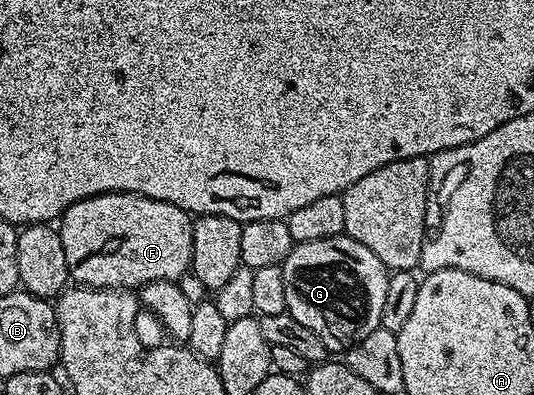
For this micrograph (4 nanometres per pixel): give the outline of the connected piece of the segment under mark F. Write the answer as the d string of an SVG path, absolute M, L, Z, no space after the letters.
M99 194L86 200L78 200L78 204L70 204L70 208L66 208L66 212L61 214L58 219L62 248L66 252L69 279L71 279L76 286L87 286L94 290L135 291L141 286L146 286L158 280L175 282L184 274L189 273L192 264L192 245L194 244L194 236L192 235L193 221L193 215L189 214L187 210L178 208L174 204L166 204L162 200L148 198L144 194Z

